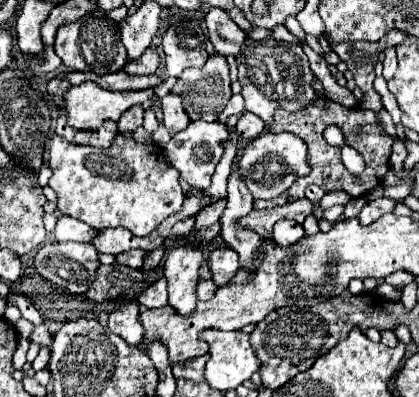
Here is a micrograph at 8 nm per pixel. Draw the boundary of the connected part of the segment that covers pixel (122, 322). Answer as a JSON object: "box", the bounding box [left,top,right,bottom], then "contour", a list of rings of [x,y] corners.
{"box":[108,302,144,346],"contour":[[[126,302],[114,310],[108,318],[108,328],[116,332],[126,344],[140,346],[144,338],[144,326],[140,324],[140,304]]]}

